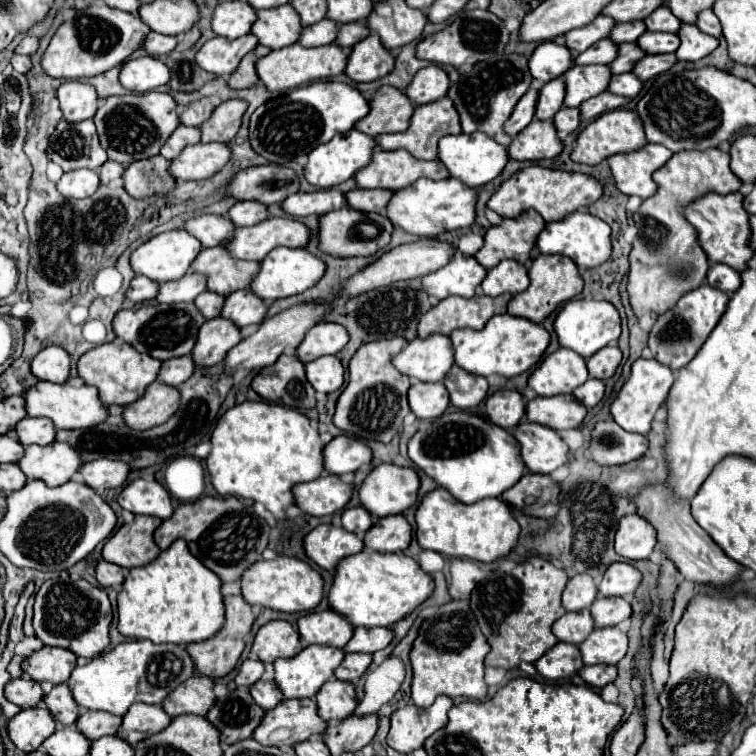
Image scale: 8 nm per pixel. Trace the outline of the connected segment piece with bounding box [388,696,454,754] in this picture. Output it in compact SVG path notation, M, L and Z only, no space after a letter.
M438 696L438 700L430 708L418 708L408 704L392 714L388 744L398 752L412 752L420 748L428 736L436 730L444 728L448 722L448 710L452 708L452 700L448 696Z

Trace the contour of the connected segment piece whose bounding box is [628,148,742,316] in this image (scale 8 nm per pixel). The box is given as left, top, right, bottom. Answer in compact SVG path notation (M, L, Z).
M708 148L706 152L676 152L652 174L658 190L632 214L638 236L630 252L628 294L636 316L640 316L642 310L650 310L654 314L670 310L682 294L698 288L706 278L708 258L696 242L694 228L682 218L682 210L706 192L730 194L740 190L742 182L734 176L728 164L730 156L720 148Z

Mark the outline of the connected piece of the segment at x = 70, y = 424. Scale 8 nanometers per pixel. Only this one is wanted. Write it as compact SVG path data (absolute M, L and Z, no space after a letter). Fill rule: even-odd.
M38 382L34 388L28 388L24 394L28 416L44 416L54 422L56 428L74 430L74 428L90 428L100 424L106 418L106 406L98 398L98 390L94 386L70 386L70 384L52 384Z

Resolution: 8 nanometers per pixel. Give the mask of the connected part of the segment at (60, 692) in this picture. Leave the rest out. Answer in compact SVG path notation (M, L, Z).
M66 684L52 686L52 690L48 694L44 694L42 702L50 710L50 714L54 716L56 722L74 724L74 720L78 716L78 704L74 702L74 698L72 698L70 690L66 688Z

